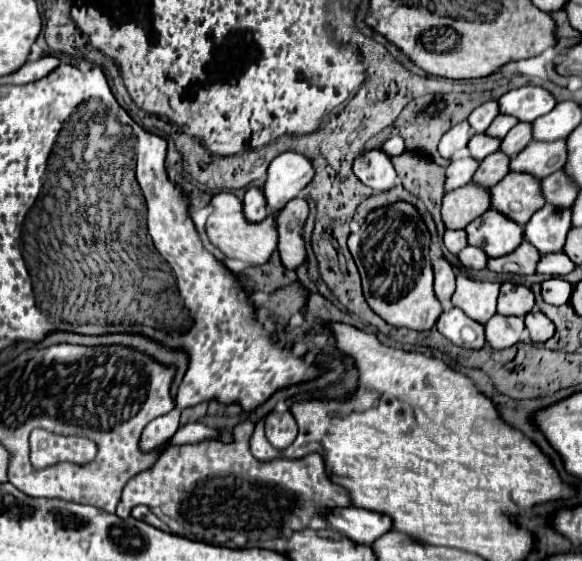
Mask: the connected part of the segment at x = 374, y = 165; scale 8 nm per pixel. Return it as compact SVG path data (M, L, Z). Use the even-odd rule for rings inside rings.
M382 149L362 151L354 161L354 175L364 185L372 187L376 193L388 191L396 183L396 171L392 159Z

